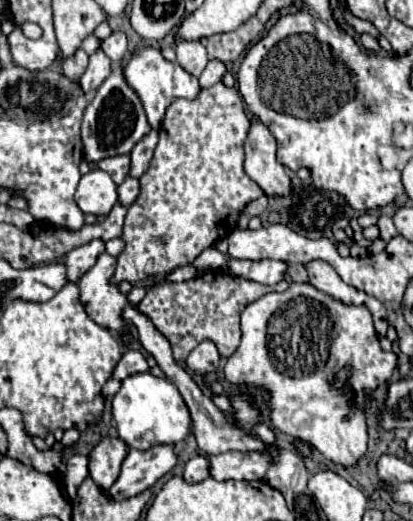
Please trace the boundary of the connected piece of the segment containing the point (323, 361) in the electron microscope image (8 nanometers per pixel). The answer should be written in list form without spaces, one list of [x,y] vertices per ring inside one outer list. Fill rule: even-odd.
[[[293,282],[285,292],[265,294],[263,298],[249,304],[241,314],[241,332],[243,336],[239,348],[225,364],[227,380],[237,386],[263,386],[269,392],[269,416],[275,430],[309,442],[333,464],[345,468],[357,466],[367,452],[365,416],[351,416],[351,420],[343,420],[343,416],[347,416],[347,396],[331,392],[331,372],[337,372],[339,368],[343,368],[343,364],[351,364],[351,388],[363,388],[363,392],[373,392],[379,384],[385,384],[393,376],[393,370],[397,366],[397,354],[385,352],[377,344],[377,332],[373,328],[373,318],[367,308],[339,304],[311,284]]]

